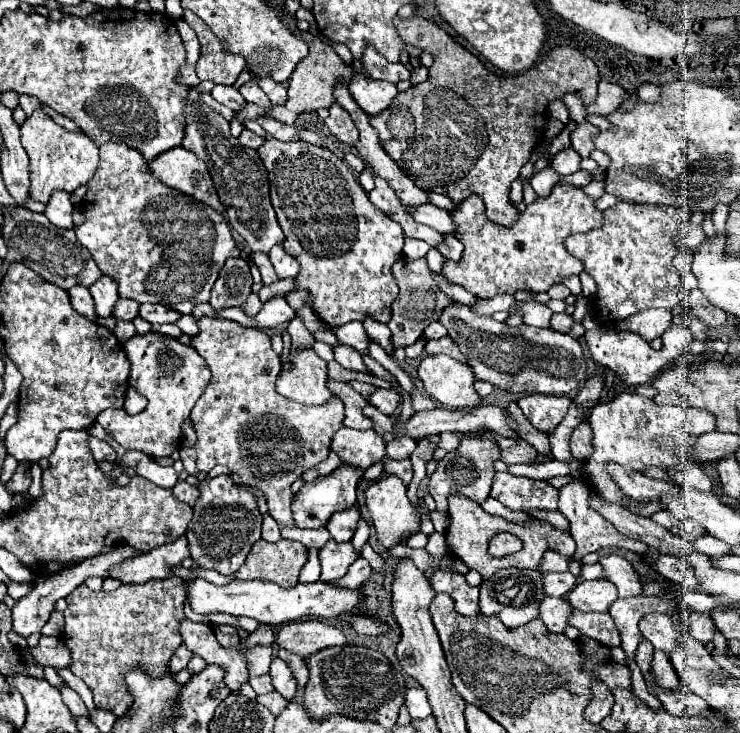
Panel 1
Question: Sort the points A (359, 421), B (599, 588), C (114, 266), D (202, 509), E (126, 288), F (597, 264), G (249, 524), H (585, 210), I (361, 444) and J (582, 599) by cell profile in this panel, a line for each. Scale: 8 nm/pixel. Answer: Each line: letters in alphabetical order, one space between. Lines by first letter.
A
B J
C E
D G
F
H
I

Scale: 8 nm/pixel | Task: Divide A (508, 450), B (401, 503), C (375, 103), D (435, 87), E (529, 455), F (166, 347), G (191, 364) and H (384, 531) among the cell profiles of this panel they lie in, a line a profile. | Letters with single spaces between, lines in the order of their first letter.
A E
B H
C
D
F G

